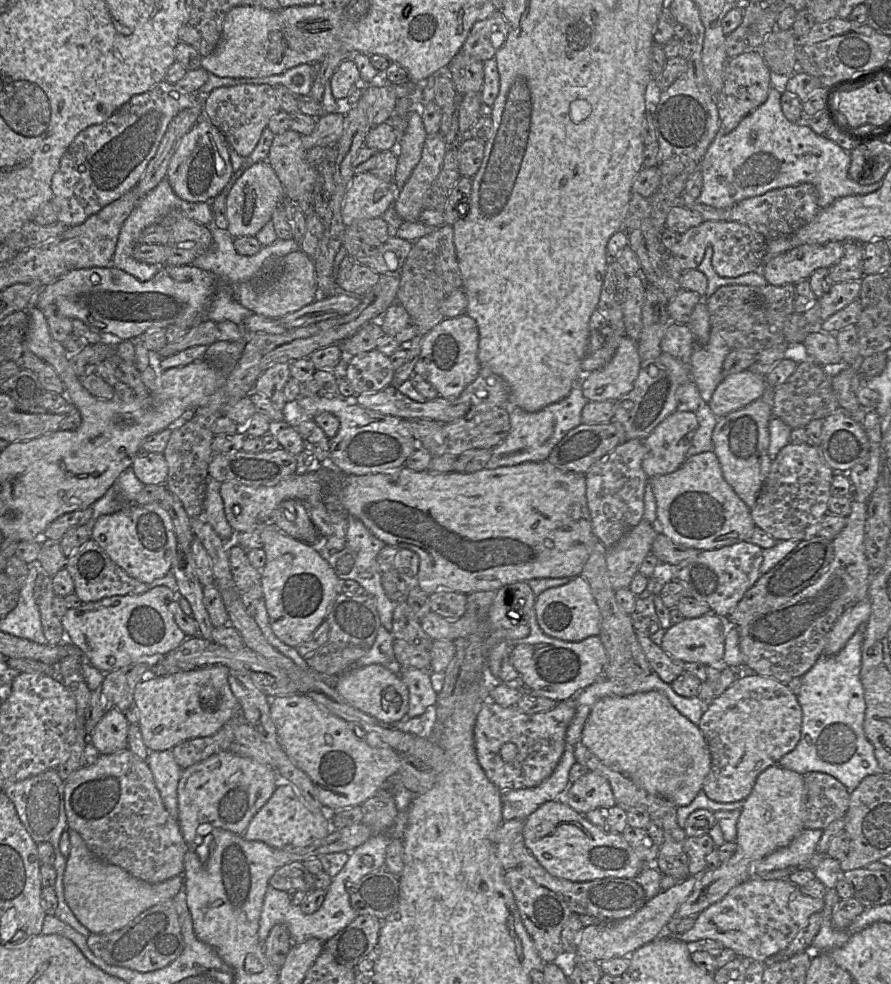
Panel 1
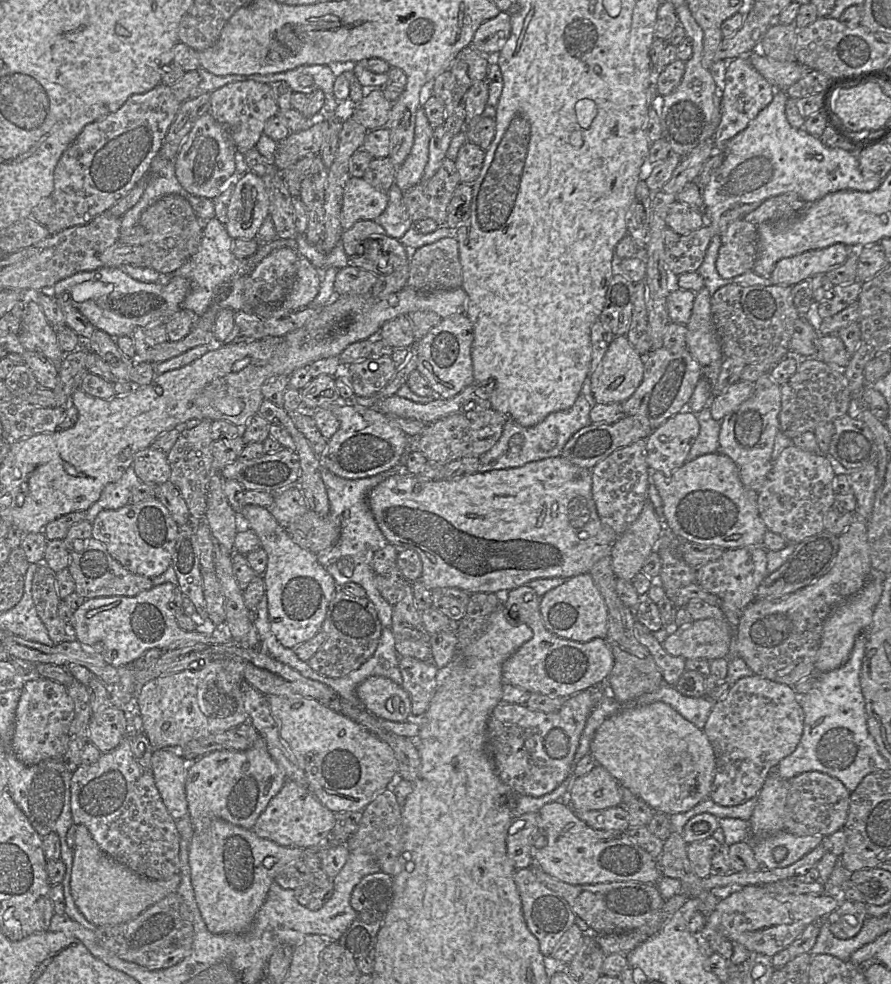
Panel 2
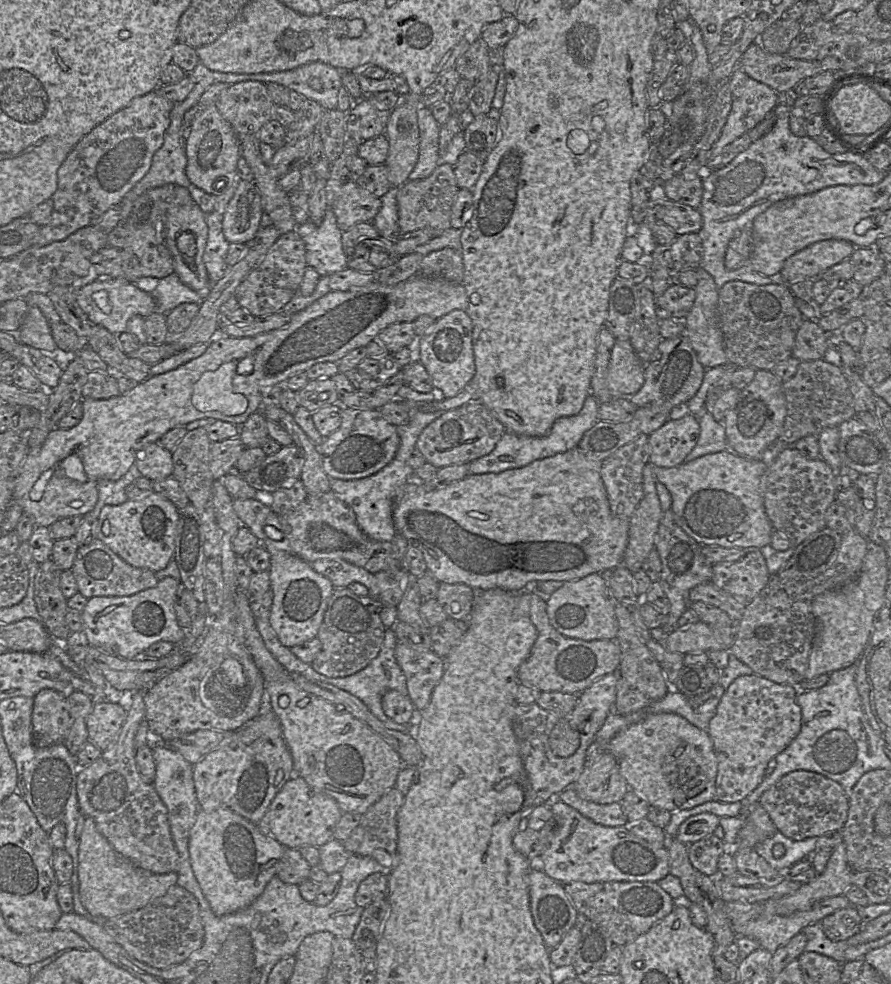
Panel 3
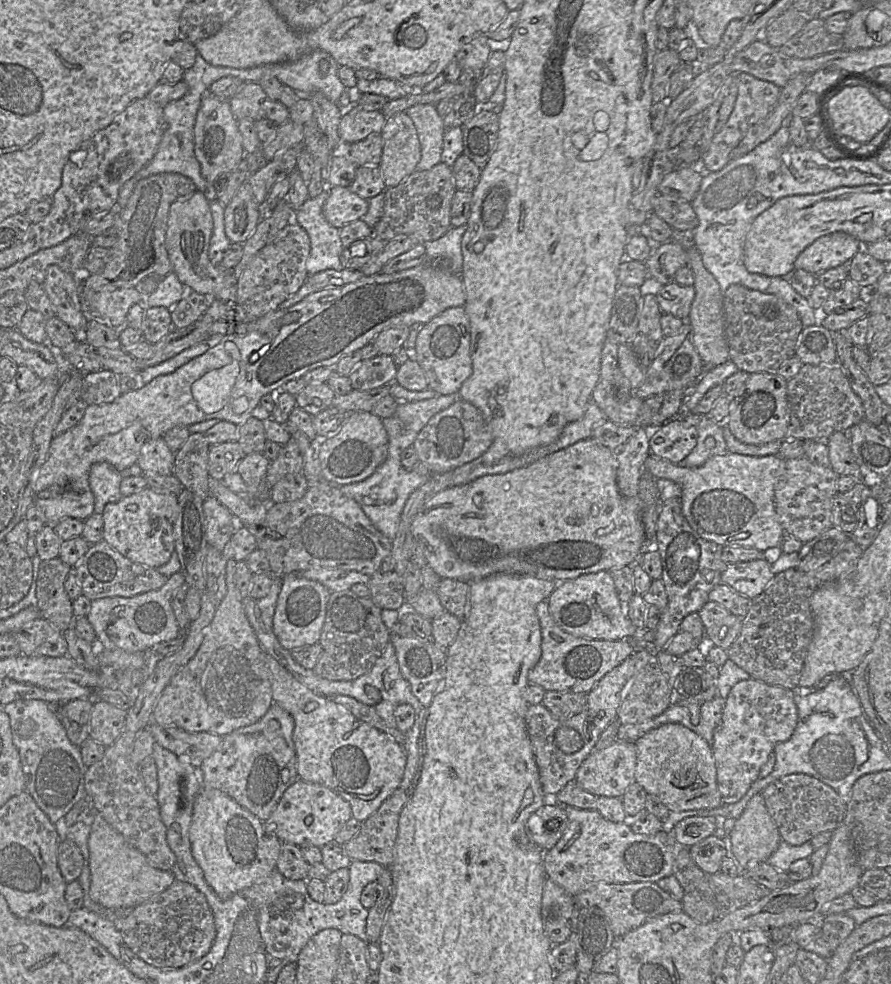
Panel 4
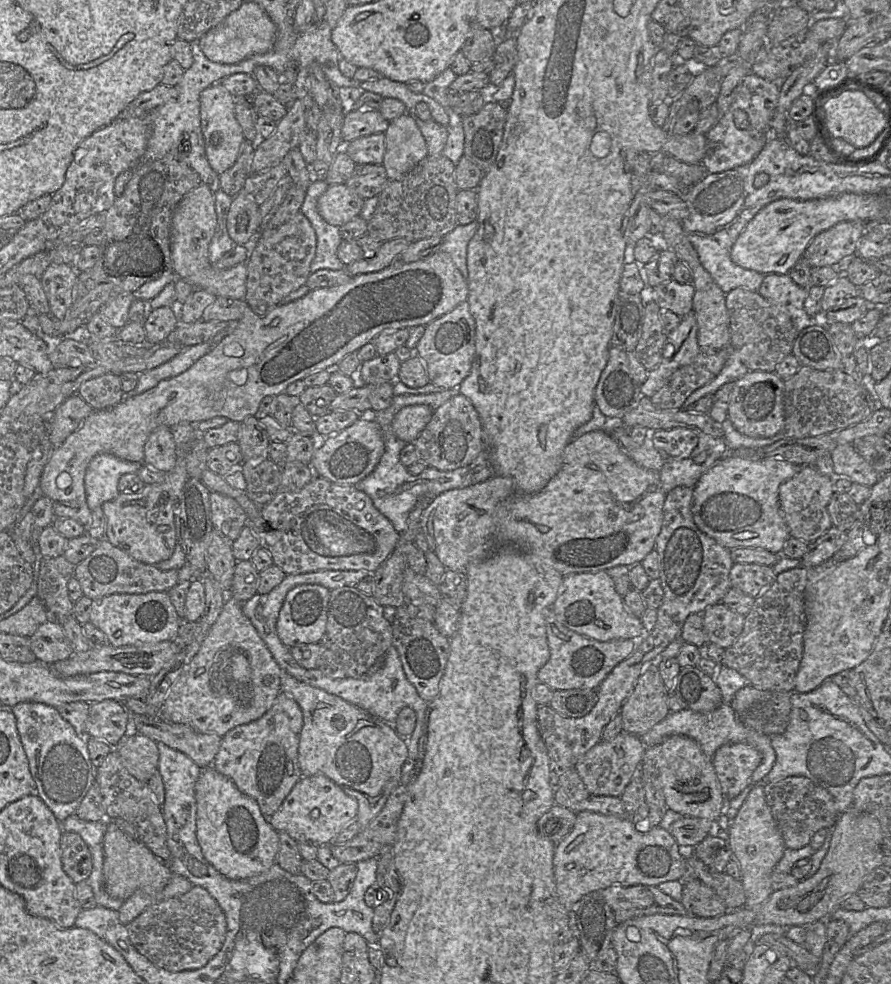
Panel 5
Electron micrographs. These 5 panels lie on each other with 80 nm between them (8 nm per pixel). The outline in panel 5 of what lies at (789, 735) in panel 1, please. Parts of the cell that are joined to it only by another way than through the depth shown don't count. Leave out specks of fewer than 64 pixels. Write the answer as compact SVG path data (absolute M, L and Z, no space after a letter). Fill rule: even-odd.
M749 684L735 693L729 705L746 726L772 737L788 726L791 692L759 690ZM727 743L716 750L712 762L727 800L737 797L751 783L761 761L761 753L746 743Z

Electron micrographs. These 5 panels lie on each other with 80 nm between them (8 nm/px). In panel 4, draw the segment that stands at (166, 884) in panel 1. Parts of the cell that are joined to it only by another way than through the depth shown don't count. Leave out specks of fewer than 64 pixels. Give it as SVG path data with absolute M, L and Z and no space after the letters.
M100 813L91 824L88 838L90 897L101 906L113 909L132 909L168 889L175 878L173 872L149 865L146 857L109 825Z

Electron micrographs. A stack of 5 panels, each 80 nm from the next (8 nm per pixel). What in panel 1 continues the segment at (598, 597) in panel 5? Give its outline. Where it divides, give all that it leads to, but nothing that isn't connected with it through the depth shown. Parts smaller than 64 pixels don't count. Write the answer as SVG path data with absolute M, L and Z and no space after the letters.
M581 575L564 585L549 588L535 599L536 619L548 636L563 641L578 642L600 633L601 614L587 580Z

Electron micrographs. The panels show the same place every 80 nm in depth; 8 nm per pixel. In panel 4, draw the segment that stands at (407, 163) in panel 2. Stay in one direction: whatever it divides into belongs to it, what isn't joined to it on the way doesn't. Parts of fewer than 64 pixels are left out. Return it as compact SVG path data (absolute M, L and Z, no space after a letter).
M418 104L405 111L413 120L420 145L421 159L416 170L431 169L441 162L445 125L434 104Z

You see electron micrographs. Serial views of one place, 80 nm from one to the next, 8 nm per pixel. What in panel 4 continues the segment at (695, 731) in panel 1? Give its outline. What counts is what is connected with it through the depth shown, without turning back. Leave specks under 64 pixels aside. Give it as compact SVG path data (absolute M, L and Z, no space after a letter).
M667 723L650 730L634 744L637 750L634 781L641 785L647 794L657 796L671 812L714 809L722 805L712 747L704 738L681 724Z

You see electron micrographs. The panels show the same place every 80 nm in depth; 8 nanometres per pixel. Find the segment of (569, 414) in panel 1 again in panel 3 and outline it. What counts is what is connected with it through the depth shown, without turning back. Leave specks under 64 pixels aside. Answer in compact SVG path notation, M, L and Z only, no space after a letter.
M589 394L577 415L557 419L550 433L545 437L521 436L505 431L492 452L469 463L469 474L499 473L508 469L521 468L535 460L564 453L577 447L585 432L599 421L599 404L597 399Z

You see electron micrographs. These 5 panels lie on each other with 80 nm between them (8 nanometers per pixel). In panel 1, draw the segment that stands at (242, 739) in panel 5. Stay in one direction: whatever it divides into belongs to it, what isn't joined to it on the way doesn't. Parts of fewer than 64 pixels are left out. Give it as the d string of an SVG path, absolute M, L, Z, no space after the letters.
M230 751L219 752L182 770L177 786L177 822L185 843L190 844L197 836L205 836L215 828L242 835L251 819L269 800L279 783L278 773L273 767Z

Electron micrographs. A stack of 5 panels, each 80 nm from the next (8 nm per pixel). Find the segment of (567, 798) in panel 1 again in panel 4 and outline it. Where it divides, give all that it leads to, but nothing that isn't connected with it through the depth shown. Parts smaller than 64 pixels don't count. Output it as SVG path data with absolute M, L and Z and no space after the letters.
M616 739L607 748L593 750L579 766L575 779L583 790L593 795L621 798L627 787L634 782L636 760L634 742Z

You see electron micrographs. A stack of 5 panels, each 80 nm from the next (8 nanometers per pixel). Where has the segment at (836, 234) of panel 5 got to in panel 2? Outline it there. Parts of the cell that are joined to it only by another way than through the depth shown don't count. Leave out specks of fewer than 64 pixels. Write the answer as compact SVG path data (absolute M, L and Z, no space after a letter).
M835 243L825 248L805 251L782 258L774 266L769 279L774 285L792 287L817 274L827 273L841 266L850 253L850 247Z

